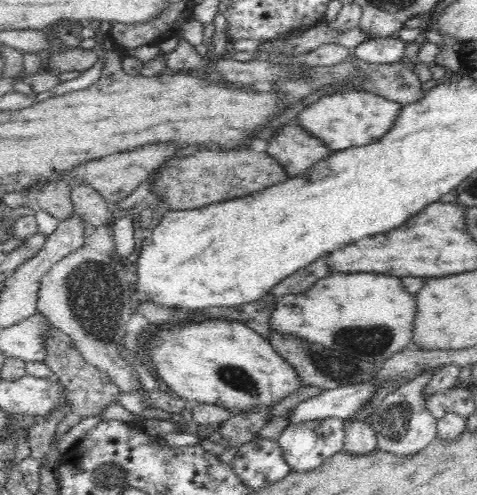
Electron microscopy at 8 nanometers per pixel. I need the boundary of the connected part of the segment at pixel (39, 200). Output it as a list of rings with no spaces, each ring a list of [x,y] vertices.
[[[52,181],[35,196],[35,205],[59,221],[68,220],[75,214],[70,198],[71,190],[72,188],[62,182]]]

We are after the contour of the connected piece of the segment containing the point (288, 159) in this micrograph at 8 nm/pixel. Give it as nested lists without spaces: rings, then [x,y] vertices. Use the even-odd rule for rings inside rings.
[[[300,126],[282,128],[268,146],[268,154],[276,158],[290,176],[311,170],[331,153],[326,144],[304,132]]]

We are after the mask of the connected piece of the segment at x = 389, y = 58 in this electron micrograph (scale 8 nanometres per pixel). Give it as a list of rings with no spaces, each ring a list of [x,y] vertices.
[[[376,36],[353,49],[354,57],[372,64],[392,64],[404,56],[407,42],[399,36]]]

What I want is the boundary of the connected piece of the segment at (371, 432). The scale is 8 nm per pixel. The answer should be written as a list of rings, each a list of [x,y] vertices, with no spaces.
[[[352,420],[345,424],[343,452],[351,455],[374,453],[378,438],[372,425],[367,420]]]

